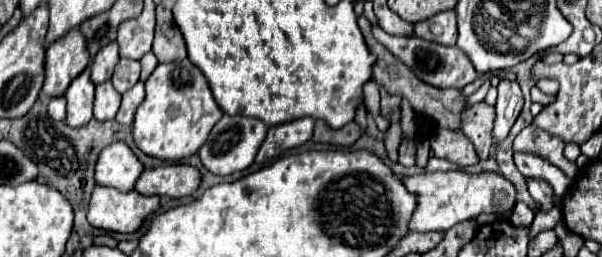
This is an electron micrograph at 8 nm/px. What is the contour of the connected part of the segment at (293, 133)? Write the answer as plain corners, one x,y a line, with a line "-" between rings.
300,118
300,120
294,120
294,122
272,126
268,130
266,140
260,146
256,162
266,164
266,162
278,158
282,152
286,152
290,148
302,146
304,142
308,142
312,138
312,130
314,130
312,118

